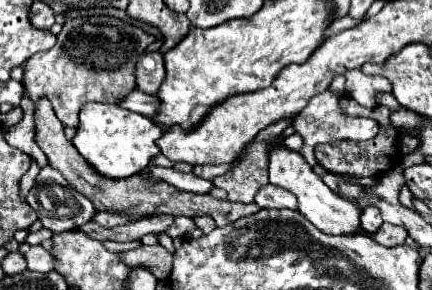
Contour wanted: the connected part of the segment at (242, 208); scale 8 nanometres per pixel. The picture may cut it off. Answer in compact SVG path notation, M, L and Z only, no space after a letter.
M41 97L35 103L35 127L37 127L37 143L43 149L43 153L49 159L49 165L59 169L61 175L69 181L69 185L73 185L73 189L77 189L79 193L83 193L85 197L89 197L95 205L97 211L111 211L111 213L139 213L139 215L187 215L187 217L197 217L197 215L211 215L217 223L217 227L223 227L227 223L233 223L245 215L257 213L261 207L257 203L239 203L239 201L229 201L229 199L215 199L211 195L197 195L197 193L187 193L187 191L179 191L177 187L169 185L169 183L151 183L149 179L141 177L141 173L137 177L127 177L125 181L109 181L105 177L97 177L97 173L93 173L93 169L89 169L89 165L85 165L85 161L81 161L77 149L73 149L73 143L57 131L55 127L61 127L63 131L63 123L57 119L51 103L47 97Z

